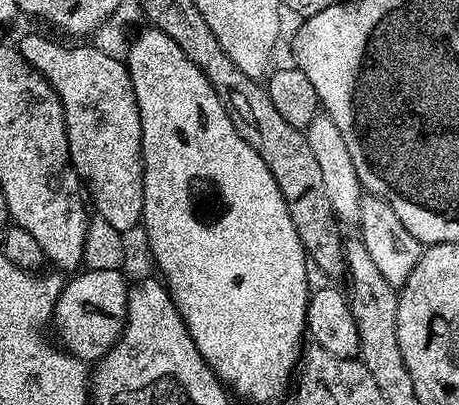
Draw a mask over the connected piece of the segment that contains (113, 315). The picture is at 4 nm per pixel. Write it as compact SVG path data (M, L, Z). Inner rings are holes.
M88 268L76 274L81 276L76 276L73 280L69 279L65 283L59 298L56 299L55 306L52 307L50 317L50 324L56 327L56 336L60 339L57 340L59 347L64 351L85 362L95 362L112 349L116 339L120 337L120 332L124 329L124 315L128 309L129 285L124 284L122 273L120 268Z

